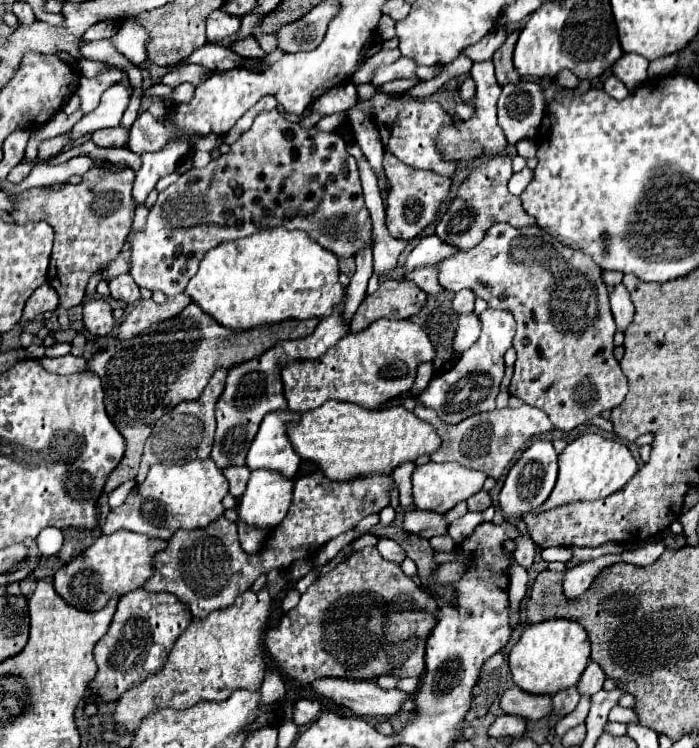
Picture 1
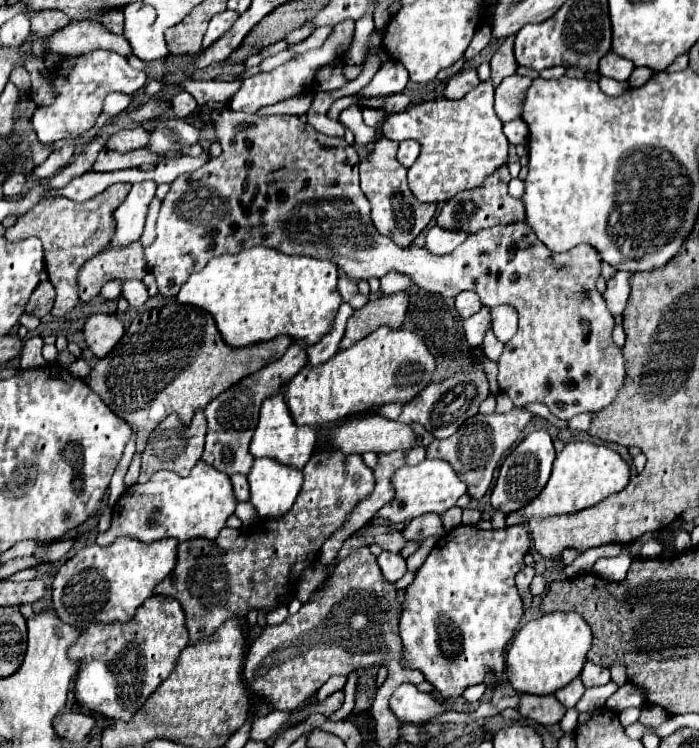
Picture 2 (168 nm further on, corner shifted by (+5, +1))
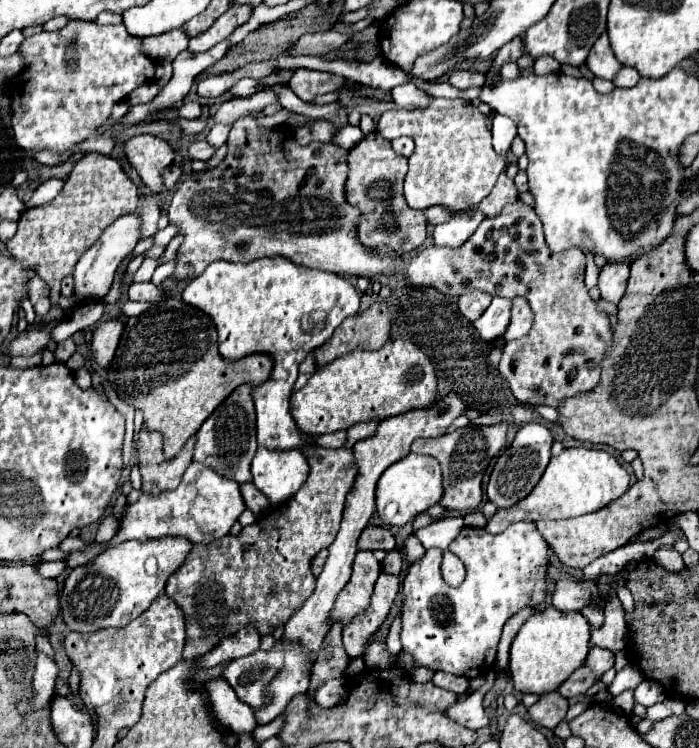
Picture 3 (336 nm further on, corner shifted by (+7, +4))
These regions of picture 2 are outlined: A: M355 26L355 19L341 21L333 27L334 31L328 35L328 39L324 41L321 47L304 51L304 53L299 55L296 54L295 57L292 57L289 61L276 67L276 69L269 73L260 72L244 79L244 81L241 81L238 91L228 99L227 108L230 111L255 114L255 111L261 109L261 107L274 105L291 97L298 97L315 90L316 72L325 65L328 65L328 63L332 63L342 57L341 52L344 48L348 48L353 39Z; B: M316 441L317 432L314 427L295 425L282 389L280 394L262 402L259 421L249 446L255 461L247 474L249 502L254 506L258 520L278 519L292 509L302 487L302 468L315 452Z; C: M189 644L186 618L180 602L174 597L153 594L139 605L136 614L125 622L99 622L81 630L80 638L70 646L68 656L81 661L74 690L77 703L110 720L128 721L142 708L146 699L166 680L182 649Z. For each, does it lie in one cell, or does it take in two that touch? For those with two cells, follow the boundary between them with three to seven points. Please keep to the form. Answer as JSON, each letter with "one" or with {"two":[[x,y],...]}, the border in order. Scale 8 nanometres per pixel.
{"A":"one","B":{"two":[[255,459],[263,457],[273,458],[283,464],[301,470]]},"C":"one"}

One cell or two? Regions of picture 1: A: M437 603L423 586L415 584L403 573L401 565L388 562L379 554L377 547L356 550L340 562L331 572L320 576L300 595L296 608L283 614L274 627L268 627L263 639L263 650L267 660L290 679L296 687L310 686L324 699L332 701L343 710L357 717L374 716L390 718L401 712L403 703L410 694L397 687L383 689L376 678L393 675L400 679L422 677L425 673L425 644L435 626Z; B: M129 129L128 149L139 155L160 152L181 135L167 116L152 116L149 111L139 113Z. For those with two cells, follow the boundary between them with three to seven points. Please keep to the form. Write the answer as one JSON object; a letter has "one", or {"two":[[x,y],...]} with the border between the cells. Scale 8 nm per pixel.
{"A":{"two":[[375,681],[372,679],[358,680],[343,677],[324,677],[315,680],[312,686]]},"B":"one"}

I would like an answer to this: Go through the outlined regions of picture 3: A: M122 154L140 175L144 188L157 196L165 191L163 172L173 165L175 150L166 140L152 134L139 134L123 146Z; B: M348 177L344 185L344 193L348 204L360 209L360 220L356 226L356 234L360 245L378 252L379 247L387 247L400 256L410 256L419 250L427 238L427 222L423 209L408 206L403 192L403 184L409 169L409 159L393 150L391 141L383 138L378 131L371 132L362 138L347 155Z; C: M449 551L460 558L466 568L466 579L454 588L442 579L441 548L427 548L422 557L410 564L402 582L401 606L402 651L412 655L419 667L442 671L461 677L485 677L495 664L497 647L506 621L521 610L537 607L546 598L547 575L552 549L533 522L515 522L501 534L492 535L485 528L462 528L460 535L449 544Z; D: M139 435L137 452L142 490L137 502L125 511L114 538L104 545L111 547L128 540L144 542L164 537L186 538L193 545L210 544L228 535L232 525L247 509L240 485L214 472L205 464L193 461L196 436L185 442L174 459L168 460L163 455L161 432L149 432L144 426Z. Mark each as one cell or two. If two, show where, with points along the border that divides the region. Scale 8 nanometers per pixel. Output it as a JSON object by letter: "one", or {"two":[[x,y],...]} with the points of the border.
{"A":"one","B":"one","C":"one","D":{"two":[[193,461],[185,469],[181,480],[174,489],[164,490],[156,494],[140,493]]}}

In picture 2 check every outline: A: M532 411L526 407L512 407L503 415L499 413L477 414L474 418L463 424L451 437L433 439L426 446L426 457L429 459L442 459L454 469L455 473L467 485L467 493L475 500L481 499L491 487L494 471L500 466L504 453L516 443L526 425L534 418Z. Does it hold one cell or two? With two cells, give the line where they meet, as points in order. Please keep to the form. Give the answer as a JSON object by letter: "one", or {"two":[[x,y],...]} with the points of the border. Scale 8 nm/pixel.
{"A":"one"}

